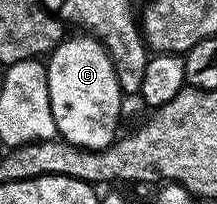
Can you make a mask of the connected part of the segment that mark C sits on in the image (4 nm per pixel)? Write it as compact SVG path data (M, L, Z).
M68 36L46 58L53 122L62 140L82 149L110 150L117 141L115 132L119 129L119 112L123 109L125 96L118 85L117 71L106 47L95 36L82 36Z

